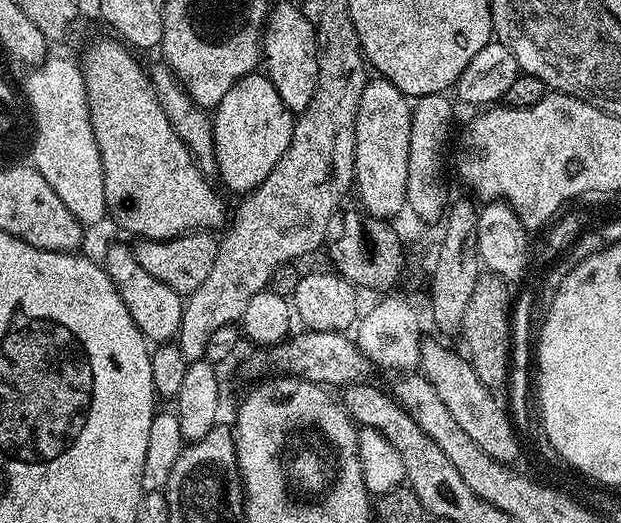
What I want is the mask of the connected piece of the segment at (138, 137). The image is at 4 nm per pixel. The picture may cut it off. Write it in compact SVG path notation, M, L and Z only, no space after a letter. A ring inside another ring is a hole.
M111 40L94 42L82 60L110 217L133 233L133 238L146 241L169 241L187 233L219 230L229 220L230 209L224 206L186 143L170 127L149 70L140 66L139 56L127 44Z

